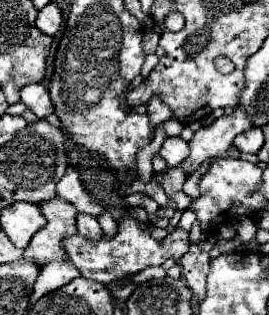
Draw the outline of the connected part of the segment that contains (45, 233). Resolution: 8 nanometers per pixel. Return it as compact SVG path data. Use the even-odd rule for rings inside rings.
M57 197L49 203L43 203L41 211L47 219L47 225L35 233L23 253L23 259L37 263L39 267L51 261L67 259L67 253L63 251L63 239L77 235L77 211L65 199Z

